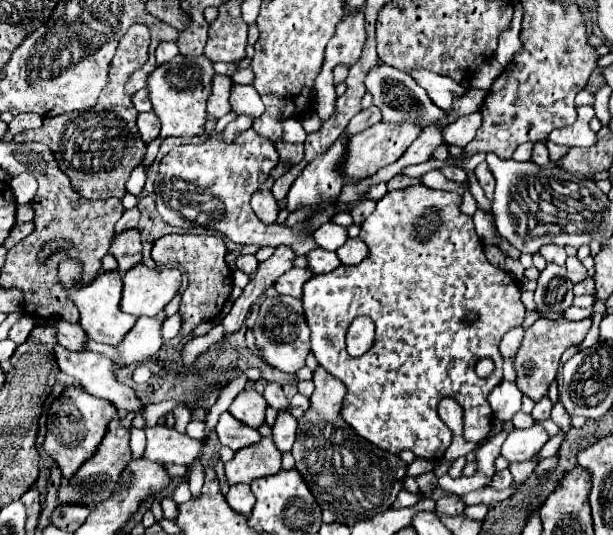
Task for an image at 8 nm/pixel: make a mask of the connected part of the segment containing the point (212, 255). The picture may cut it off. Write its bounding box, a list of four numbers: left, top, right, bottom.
[152,235,232,337]

